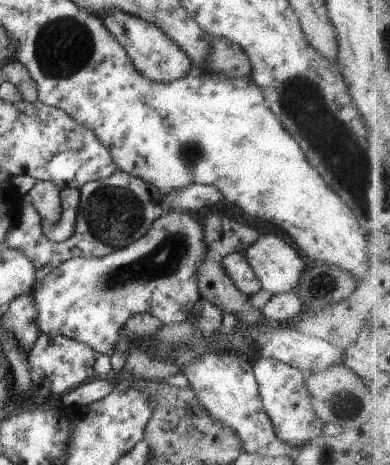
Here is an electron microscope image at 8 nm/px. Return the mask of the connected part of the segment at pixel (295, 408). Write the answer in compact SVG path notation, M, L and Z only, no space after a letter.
M271 357L258 359L253 370L263 406L283 442L298 448L322 434L324 424L312 408L311 395L305 384L307 372Z

